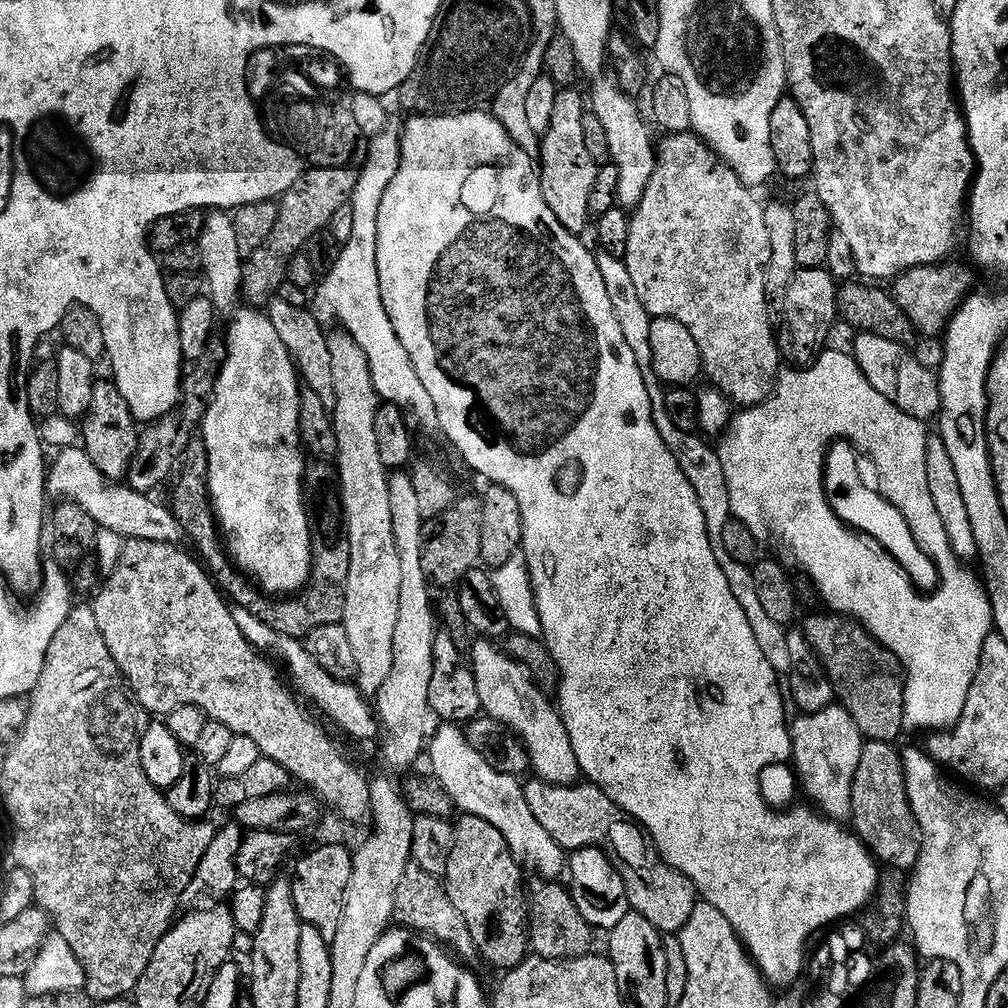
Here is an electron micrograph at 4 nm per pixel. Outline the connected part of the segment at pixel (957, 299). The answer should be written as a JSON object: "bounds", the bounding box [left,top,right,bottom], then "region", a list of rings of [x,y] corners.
{"bounds":[891,262,973,337],"region":[[[941,262],[911,268],[891,281],[892,299],[896,301],[902,314],[906,314],[906,318],[910,318],[912,327],[921,337],[943,337],[944,333],[948,331],[948,323],[952,320],[952,316],[973,291],[971,274],[962,265],[952,263]]]}

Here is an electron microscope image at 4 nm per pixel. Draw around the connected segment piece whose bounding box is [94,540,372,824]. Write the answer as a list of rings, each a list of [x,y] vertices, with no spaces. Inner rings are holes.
[[[128,540],[122,550],[121,560],[118,562],[117,568],[107,577],[106,581],[108,581],[108,585],[106,585],[104,589],[102,589],[103,587],[99,589],[99,592],[101,591],[100,597],[94,601],[96,621],[102,630],[102,634],[106,638],[106,646],[110,646],[110,654],[114,658],[114,662],[120,668],[121,676],[127,680],[130,691],[134,693],[137,702],[140,703],[141,709],[143,709],[145,713],[157,712],[157,714],[160,715],[157,717],[164,718],[167,717],[168,713],[178,710],[187,704],[190,706],[198,706],[206,713],[209,720],[217,720],[226,726],[230,726],[230,730],[235,735],[249,736],[249,738],[253,739],[263,759],[278,762],[278,766],[282,766],[291,774],[293,781],[300,783],[301,780],[301,782],[304,783],[301,785],[311,789],[315,795],[320,797],[321,801],[323,801],[327,807],[329,804],[342,819],[349,820],[352,824],[360,824],[363,820],[365,823],[372,814],[372,786],[370,783],[370,776],[367,776],[367,774],[364,773],[334,741],[332,741],[331,734],[315,720],[317,717],[313,715],[291,691],[289,691],[283,679],[280,681],[279,678],[276,677],[275,670],[268,665],[271,663],[269,663],[261,653],[257,652],[256,649],[252,648],[250,642],[246,642],[242,630],[238,630],[238,622],[234,622],[234,614],[232,613],[229,601],[225,599],[221,589],[214,583],[213,577],[206,571],[205,565],[201,563],[195,555],[192,555],[193,557],[187,556],[182,549],[183,547],[174,544],[146,542],[145,540]]]

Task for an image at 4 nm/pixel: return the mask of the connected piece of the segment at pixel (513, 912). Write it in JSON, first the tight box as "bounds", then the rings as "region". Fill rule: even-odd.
{"bounds":[442,815,530,970],"region":[[[461,815],[460,821],[455,821],[454,827],[456,833],[454,834],[454,850],[450,850],[450,866],[446,866],[446,874],[442,877],[444,889],[448,892],[450,902],[454,902],[454,906],[458,909],[458,914],[462,914],[462,918],[466,918],[466,926],[470,926],[470,934],[474,938],[474,946],[476,947],[477,957],[482,961],[485,960],[492,968],[500,968],[499,970],[507,970],[509,968],[516,968],[523,960],[527,960],[530,955],[530,941],[528,938],[528,909],[529,905],[526,903],[526,892],[524,896],[524,876],[520,873],[522,871],[521,861],[512,855],[510,846],[507,845],[506,839],[482,818]]]}

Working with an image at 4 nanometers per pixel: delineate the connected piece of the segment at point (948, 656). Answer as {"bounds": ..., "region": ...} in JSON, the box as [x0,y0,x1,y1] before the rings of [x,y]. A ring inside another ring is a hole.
{"bounds":[718,350,993,730],"region":[[[824,350],[806,368],[799,370],[781,371],[771,396],[762,404],[753,408],[737,411],[732,417],[730,430],[725,432],[718,444],[722,474],[726,474],[726,490],[730,490],[730,510],[735,519],[746,524],[760,542],[766,541],[767,536],[777,536],[786,547],[792,551],[794,559],[800,563],[800,568],[812,579],[814,587],[820,591],[820,596],[829,604],[831,611],[843,614],[853,620],[860,621],[867,628],[868,633],[878,643],[891,650],[904,668],[904,722],[909,729],[932,728],[928,730],[947,730],[955,728],[958,718],[962,718],[962,710],[966,710],[966,694],[970,694],[970,686],[976,677],[976,671],[982,658],[982,650],[988,637],[993,635],[992,607],[988,601],[988,594],[983,583],[975,575],[966,578],[966,614],[962,618],[950,618],[952,606],[948,594],[960,592],[956,588],[958,578],[964,570],[962,561],[954,554],[950,546],[950,538],[946,538],[946,529],[942,527],[942,518],[938,518],[938,510],[934,506],[934,498],[930,498],[930,485],[926,482],[926,446],[928,445],[929,429],[926,430],[925,421],[910,418],[898,406],[894,406],[862,374],[856,364],[856,357],[844,352],[828,352]],[[930,566],[942,568],[944,582],[936,576]],[[916,584],[928,586],[928,594],[936,596],[934,600],[920,600],[918,596],[910,594],[916,592]]]}

